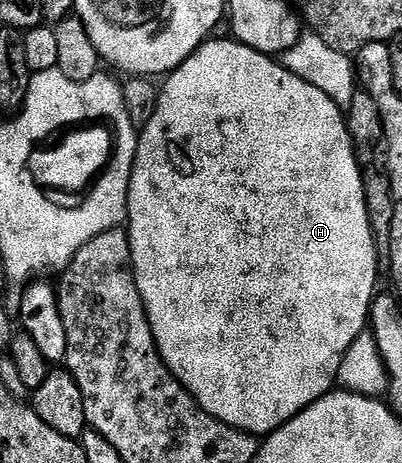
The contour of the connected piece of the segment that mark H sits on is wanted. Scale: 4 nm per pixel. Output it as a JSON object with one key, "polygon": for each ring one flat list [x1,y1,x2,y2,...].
{"polygon":[[210,38,201,44,188,58,178,66,174,72,168,73,167,79,160,85,159,95,157,97,157,109,155,118,147,122,147,126,140,129,137,137,137,153,133,159,133,173,129,183,129,207,127,209,127,231,129,233,129,245,131,246,131,258,133,259,133,273,139,286,139,294,143,298,145,313,149,319,149,325,153,331,153,337,157,343,157,348,161,352,163,362,171,370,171,374,187,391,195,398,195,402,211,418,223,422,227,426,237,428,241,432,247,432,250,436,264,438,270,432,276,432,288,422,294,420,305,408,311,407,319,398,323,398,327,393,334,391,337,384,337,375,341,369,343,358,347,350,351,350,351,342,359,338,359,334,366,331,369,324,369,313,373,307,375,293,377,288,377,249,379,243,373,236,371,222,368,216,368,199,365,197,366,177,361,177,361,164,359,152,354,147,352,134,349,132,349,121,346,113,323,90,311,86,311,82,303,82,291,70,287,70,280,59,266,56,264,52,255,50,251,46,239,43,238,40,226,38,226,40,217,40]]}

